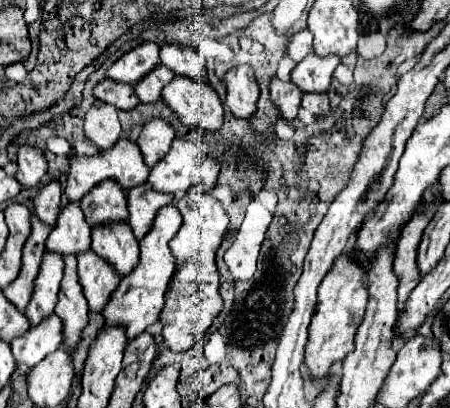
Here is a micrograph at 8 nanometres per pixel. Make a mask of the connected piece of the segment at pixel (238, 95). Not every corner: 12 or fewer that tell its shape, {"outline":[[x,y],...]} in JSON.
{"outline":[[249,66],[229,70],[225,104],[251,120],[259,86]]}

